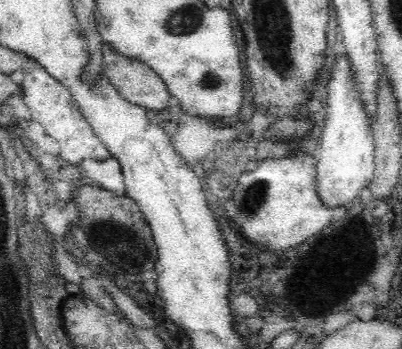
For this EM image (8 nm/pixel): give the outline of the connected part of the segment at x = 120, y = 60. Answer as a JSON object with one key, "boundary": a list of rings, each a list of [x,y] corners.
{"boundary":[[[103,43],[104,70],[102,74],[128,101],[148,110],[164,110],[173,97],[166,83],[146,64],[115,52]]]}

